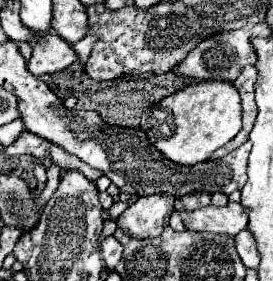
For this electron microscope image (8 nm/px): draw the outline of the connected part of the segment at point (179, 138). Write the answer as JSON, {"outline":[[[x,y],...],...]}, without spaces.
{"outline":[[[225,81],[193,83],[145,109],[141,129],[169,161],[179,165],[195,165],[207,161],[215,149],[223,147],[239,133],[241,97],[237,89]]]}

